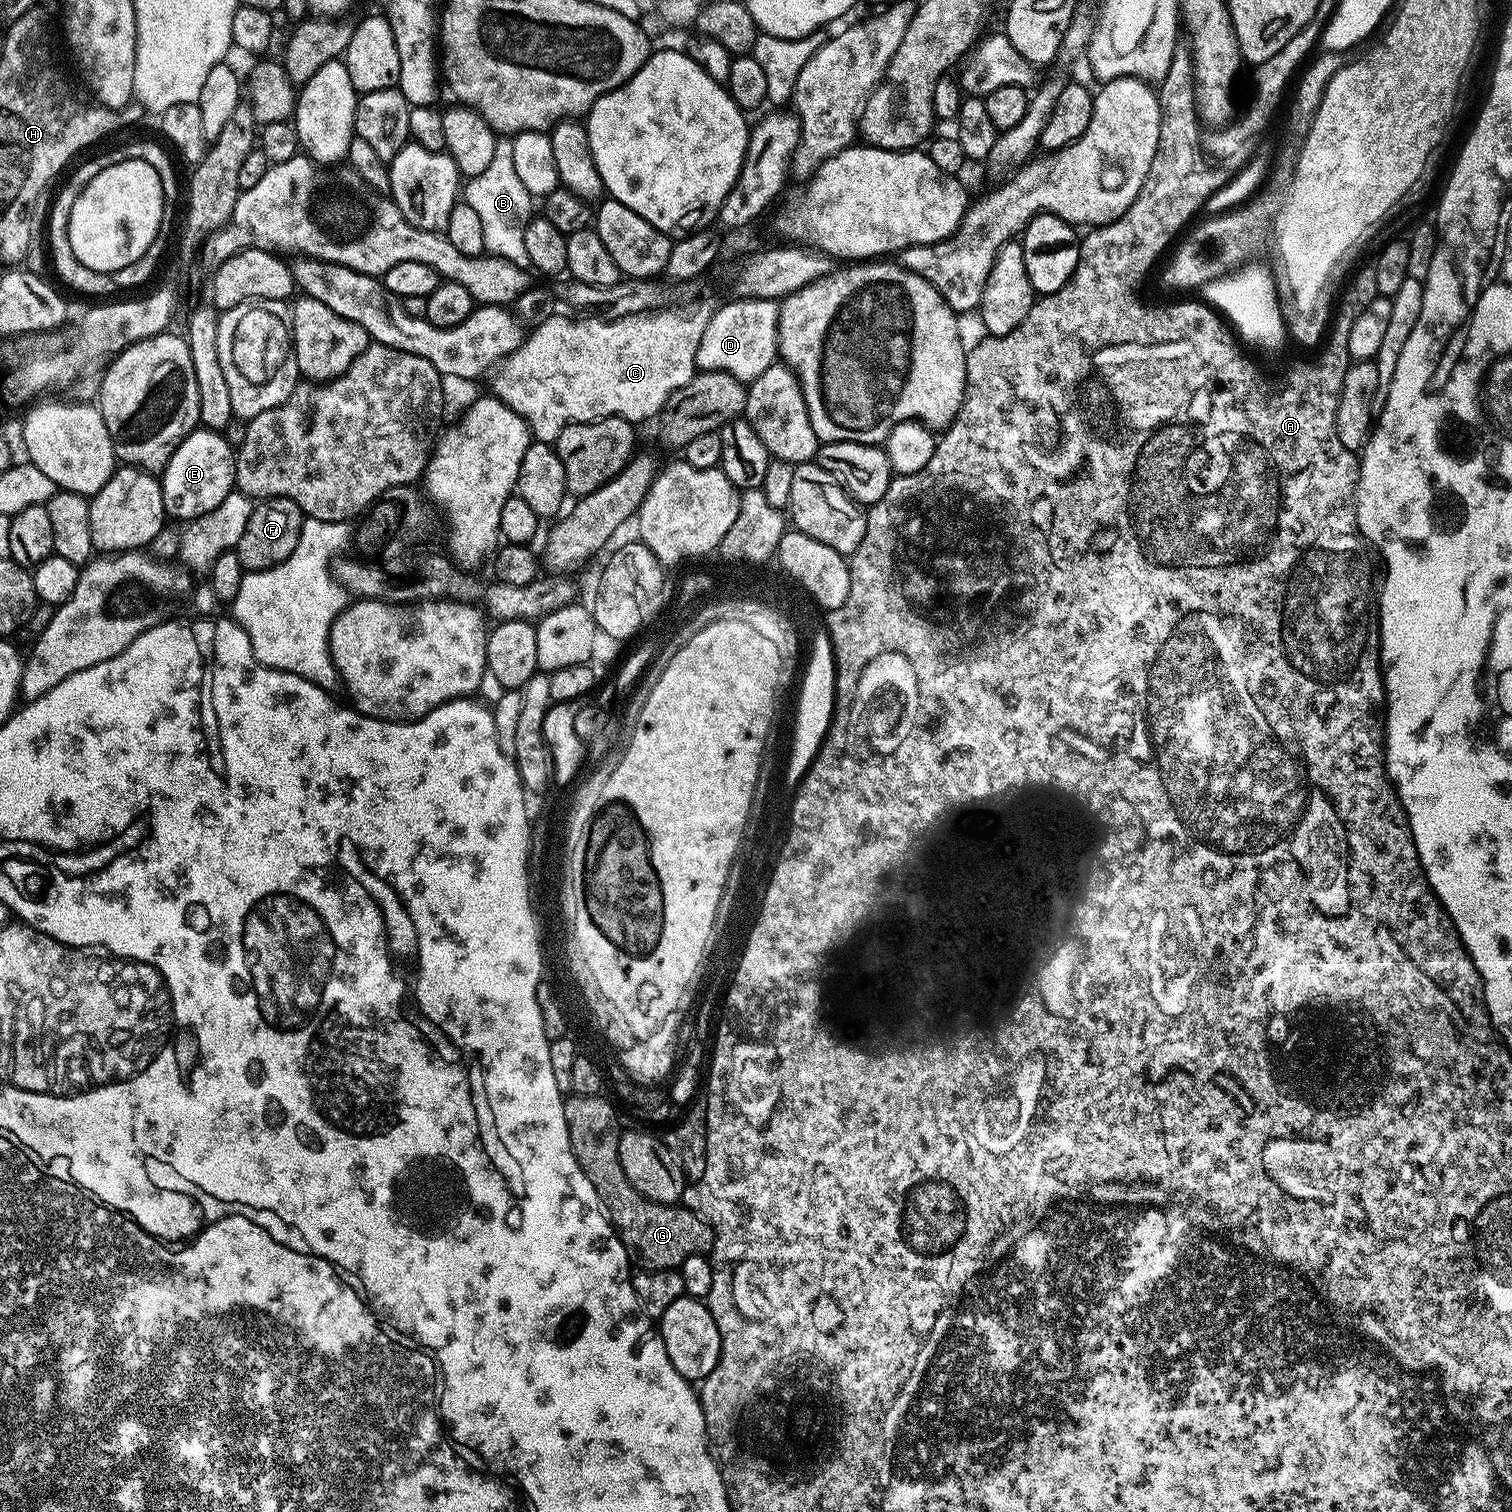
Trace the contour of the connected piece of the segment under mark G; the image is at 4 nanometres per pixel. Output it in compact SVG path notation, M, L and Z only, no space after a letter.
M569 1095L564 1102L566 1130L570 1134L570 1150L578 1166L582 1166L582 1174L590 1178L590 1186L594 1186L600 1207L611 1220L612 1227L620 1233L629 1261L637 1269L653 1272L667 1268L679 1270L686 1258L708 1256L716 1234L699 1214L679 1203L659 1204L648 1200L630 1186L630 1178L626 1178L626 1170L622 1170L622 1162L618 1162L622 1125L616 1117L617 1105L604 1099L603 1095Z

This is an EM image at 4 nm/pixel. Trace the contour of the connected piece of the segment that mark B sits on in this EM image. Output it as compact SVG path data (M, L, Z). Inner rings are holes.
M497 139L494 159L490 161L490 166L486 166L482 174L471 177L463 185L462 200L478 213L478 219L482 221L485 249L491 255L500 256L519 268L527 269L529 263L524 235L528 221L534 216L534 211L532 212L534 197L526 190L526 186L522 186L522 181L514 171L514 150L511 139Z

